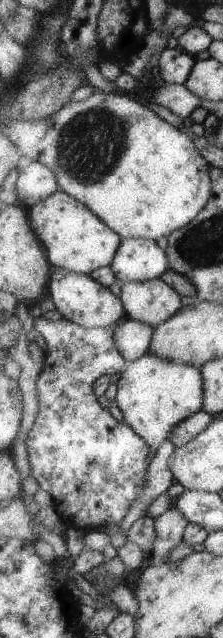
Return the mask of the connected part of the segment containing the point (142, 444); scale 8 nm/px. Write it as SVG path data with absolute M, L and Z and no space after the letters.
M37 317L28 320L29 325L40 333L47 342L44 352L44 367L38 380L40 390L40 411L32 429L24 442L24 451L28 453L32 475L40 488L53 498L53 506L59 518L69 527L95 531L111 523L120 524L127 516L137 495L145 486L149 465L152 463L150 444L131 425L117 420L95 394L95 380L103 374L117 378L125 370L126 358L117 348L114 339L115 329L129 318L121 319L110 327L87 328L62 317L58 321Z

